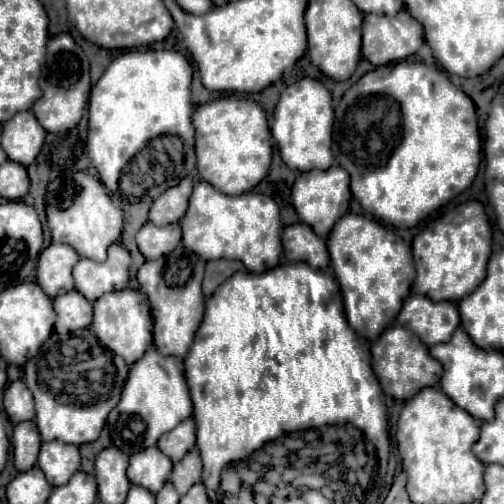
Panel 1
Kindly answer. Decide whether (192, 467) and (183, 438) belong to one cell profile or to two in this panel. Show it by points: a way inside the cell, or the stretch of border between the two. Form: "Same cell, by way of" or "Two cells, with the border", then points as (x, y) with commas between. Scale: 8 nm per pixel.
Two cells, with the border (173, 464), (176, 464), (178, 463), (178, 461), (181, 461), (190, 451), (193, 451), (195, 448)

